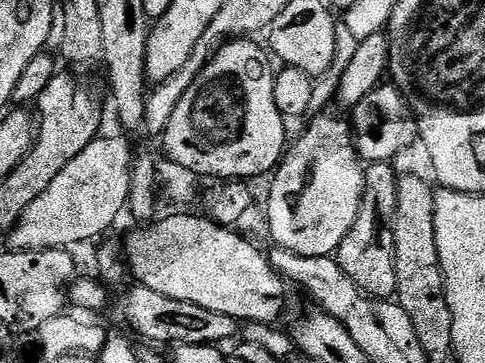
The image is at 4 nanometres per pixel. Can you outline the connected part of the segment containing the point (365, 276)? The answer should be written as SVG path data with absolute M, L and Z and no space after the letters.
M372 162L365 167L366 179L362 192L360 212L344 240L336 251L340 268L344 268L346 275L371 298L393 299L398 293L396 288L396 268L394 267L394 217L396 216L396 192L398 178L394 174L395 167L388 162Z

